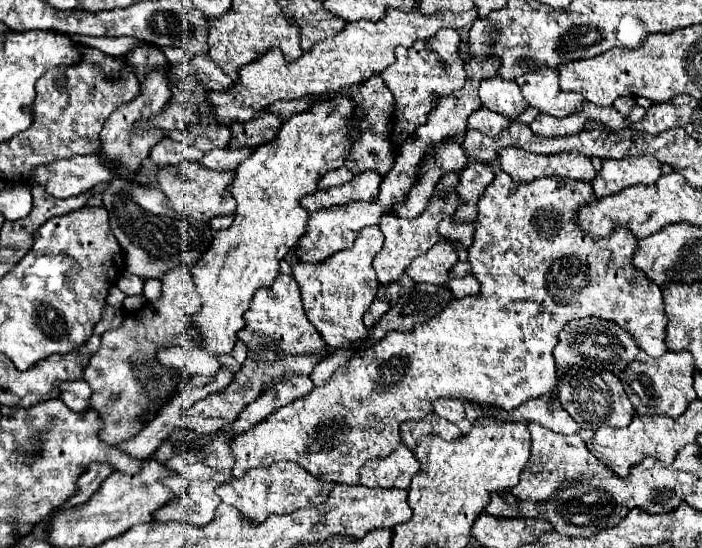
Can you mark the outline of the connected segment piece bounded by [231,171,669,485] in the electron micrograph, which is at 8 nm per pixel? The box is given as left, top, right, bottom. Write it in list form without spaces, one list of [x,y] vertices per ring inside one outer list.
[[[499,171],[479,197],[479,213],[473,221],[475,243],[469,249],[469,263],[475,279],[481,283],[481,293],[455,299],[429,323],[417,325],[411,335],[389,333],[373,349],[359,349],[323,387],[315,387],[307,397],[281,407],[249,431],[239,433],[231,443],[237,459],[233,477],[243,477],[249,469],[269,467],[285,459],[299,463],[319,481],[359,485],[359,469],[367,461],[391,455],[399,447],[401,421],[423,419],[431,413],[433,401],[439,397],[489,403],[511,411],[533,397],[553,393],[557,385],[553,349],[559,341],[559,331],[577,319],[595,317],[613,321],[633,335],[641,351],[661,357],[667,351],[665,329],[669,323],[661,287],[647,279],[643,271],[633,275],[637,237],[629,229],[617,227],[601,239],[591,239],[581,231],[577,211],[595,199],[591,185],[585,181],[551,175],[523,183]]]

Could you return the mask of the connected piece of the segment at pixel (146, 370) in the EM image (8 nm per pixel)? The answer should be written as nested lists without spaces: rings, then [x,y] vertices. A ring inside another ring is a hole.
[[[179,265],[167,271],[161,279],[163,293],[157,301],[147,303],[143,309],[125,317],[121,327],[103,333],[99,351],[91,357],[87,369],[83,371],[83,381],[91,387],[89,407],[99,413],[103,419],[103,429],[99,431],[99,439],[109,445],[119,445],[121,441],[137,435],[143,427],[137,427],[137,415],[143,415],[145,409],[153,407],[149,403],[149,395],[145,391],[153,391],[157,395],[157,409],[161,399],[173,391],[171,371],[165,371],[159,363],[153,363],[153,351],[165,347],[173,335],[189,335],[197,339],[197,329],[191,327],[189,319],[201,309],[201,299],[193,287],[193,279],[189,267]]]

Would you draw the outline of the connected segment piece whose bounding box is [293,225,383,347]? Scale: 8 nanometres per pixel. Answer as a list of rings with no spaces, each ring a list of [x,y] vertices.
[[[377,225],[365,227],[357,237],[357,243],[349,251],[339,251],[333,259],[325,263],[295,263],[293,279],[301,287],[303,309],[313,327],[321,333],[323,341],[331,347],[345,347],[367,335],[367,327],[363,325],[363,313],[373,303],[373,295],[377,295],[377,275],[371,267],[373,257],[383,247],[383,235]]]

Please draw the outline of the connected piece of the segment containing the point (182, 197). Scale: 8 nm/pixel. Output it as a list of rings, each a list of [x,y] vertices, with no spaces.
[[[181,163],[181,165],[165,165],[157,171],[157,183],[163,195],[167,197],[167,207],[173,209],[175,213],[187,215],[197,221],[209,221],[213,217],[221,215],[233,215],[235,203],[233,197],[229,195],[227,187],[233,181],[235,173],[219,173],[219,171],[209,171],[199,167],[197,163]]]

